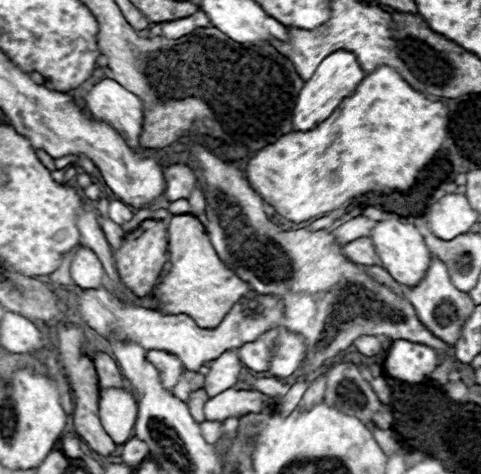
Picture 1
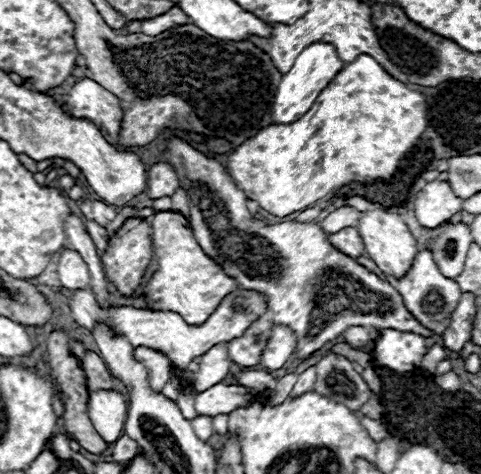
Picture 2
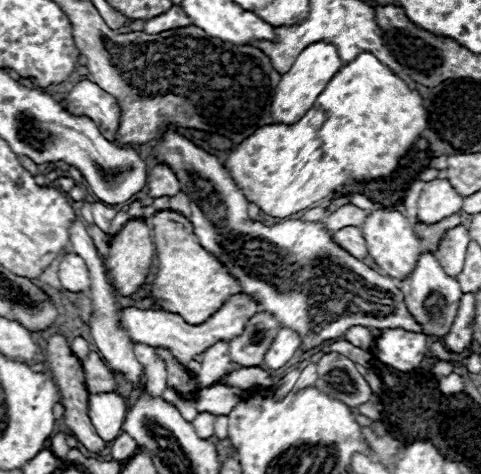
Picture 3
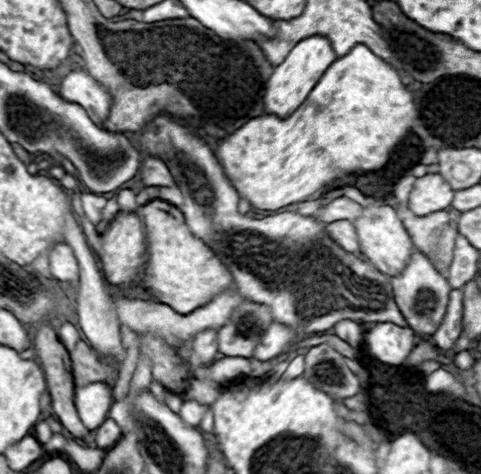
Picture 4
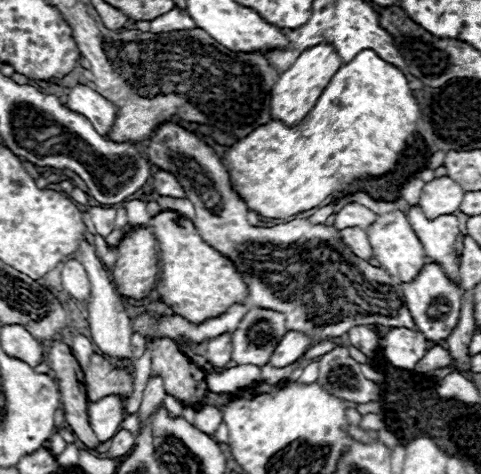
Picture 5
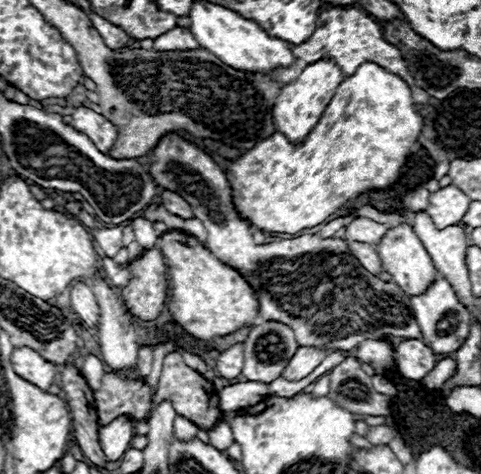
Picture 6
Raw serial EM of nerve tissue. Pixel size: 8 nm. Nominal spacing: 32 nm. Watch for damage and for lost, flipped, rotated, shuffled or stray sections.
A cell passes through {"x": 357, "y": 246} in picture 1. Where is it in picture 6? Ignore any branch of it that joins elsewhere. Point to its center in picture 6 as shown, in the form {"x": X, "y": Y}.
{"x": 368, "y": 255}

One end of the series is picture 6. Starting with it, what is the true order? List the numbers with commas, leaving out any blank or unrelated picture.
6, 5, 4, 3, 2, 1

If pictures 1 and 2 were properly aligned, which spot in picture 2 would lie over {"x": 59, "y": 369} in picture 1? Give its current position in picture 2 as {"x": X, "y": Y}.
{"x": 48, "y": 370}

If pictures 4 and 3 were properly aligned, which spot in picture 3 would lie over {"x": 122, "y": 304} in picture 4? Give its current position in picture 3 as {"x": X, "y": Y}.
{"x": 134, "y": 315}

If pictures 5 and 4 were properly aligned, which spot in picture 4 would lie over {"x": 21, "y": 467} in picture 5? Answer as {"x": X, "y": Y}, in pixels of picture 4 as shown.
{"x": 6, "y": 453}

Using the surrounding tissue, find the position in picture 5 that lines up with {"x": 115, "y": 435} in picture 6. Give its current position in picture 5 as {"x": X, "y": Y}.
{"x": 104, "y": 416}

